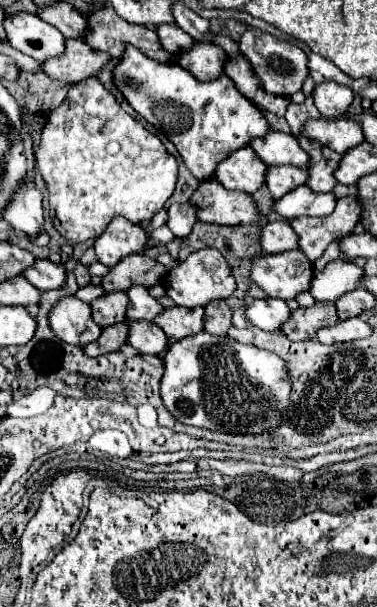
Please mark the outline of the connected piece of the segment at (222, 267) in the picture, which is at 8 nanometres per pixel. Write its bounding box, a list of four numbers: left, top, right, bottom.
[164,247,236,309]

